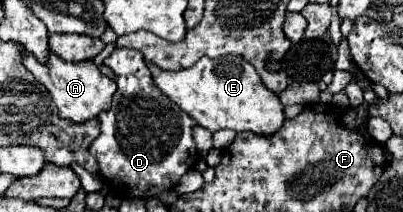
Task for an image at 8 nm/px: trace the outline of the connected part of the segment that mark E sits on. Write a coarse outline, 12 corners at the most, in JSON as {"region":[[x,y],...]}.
{"region":[[243,57],[185,71],[155,85],[211,133],[275,135],[279,95]]}

